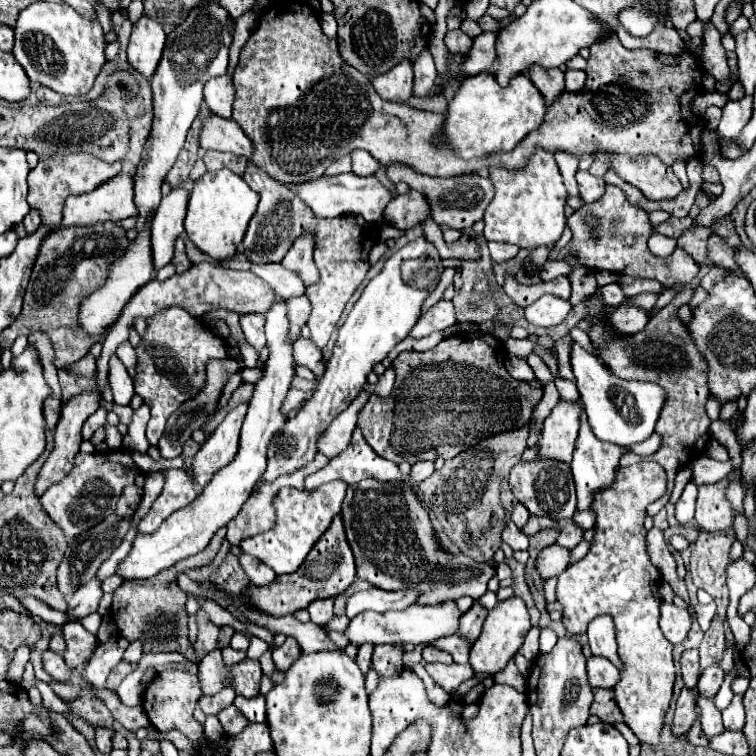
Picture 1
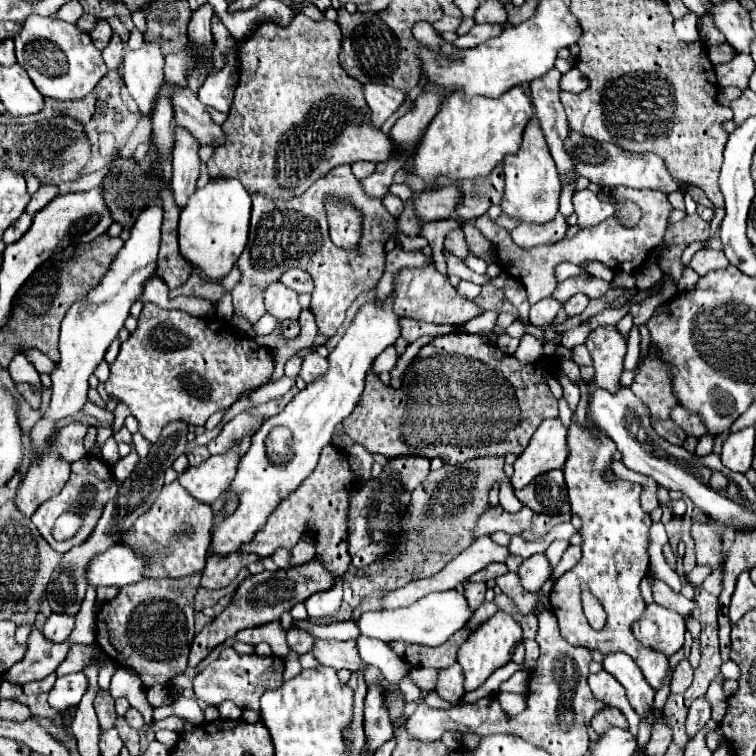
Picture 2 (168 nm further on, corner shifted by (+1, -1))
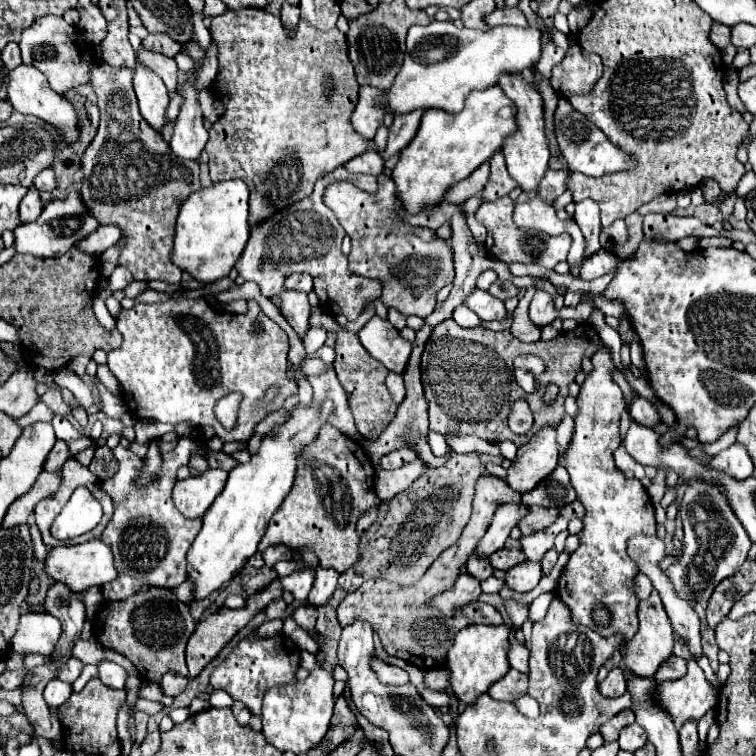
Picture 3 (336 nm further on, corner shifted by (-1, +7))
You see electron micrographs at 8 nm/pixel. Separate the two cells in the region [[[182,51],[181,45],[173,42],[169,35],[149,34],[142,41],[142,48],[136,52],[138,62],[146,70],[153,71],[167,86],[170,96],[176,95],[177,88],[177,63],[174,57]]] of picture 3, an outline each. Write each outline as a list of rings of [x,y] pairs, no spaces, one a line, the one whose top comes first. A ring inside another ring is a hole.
[[[149,34],[142,41],[142,48],[149,51],[157,52],[157,54],[165,55],[165,57],[174,58],[180,51],[181,45],[173,42],[169,35],[164,34]]]
[[[139,48],[136,57],[146,70],[153,71],[154,74],[158,75],[158,78],[162,79],[170,96],[176,95],[178,65],[174,58],[165,57],[165,55],[145,48]]]

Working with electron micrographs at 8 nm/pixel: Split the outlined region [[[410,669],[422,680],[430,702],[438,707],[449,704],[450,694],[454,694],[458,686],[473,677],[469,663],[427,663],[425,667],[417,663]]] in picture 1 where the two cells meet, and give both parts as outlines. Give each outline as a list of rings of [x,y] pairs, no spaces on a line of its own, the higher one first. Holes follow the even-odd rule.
[[[417,663],[410,669],[420,677],[420,680],[422,680],[426,694],[432,704],[438,707],[449,704],[450,694],[445,692],[442,687],[438,686],[438,684],[432,680],[431,676],[428,675],[428,671],[425,670],[425,667],[423,667],[421,663]]]
[[[427,663],[425,670],[432,680],[442,687],[443,690],[449,694],[454,694],[454,690],[458,688],[463,682],[473,677],[472,667],[469,663],[458,664],[452,663]]]

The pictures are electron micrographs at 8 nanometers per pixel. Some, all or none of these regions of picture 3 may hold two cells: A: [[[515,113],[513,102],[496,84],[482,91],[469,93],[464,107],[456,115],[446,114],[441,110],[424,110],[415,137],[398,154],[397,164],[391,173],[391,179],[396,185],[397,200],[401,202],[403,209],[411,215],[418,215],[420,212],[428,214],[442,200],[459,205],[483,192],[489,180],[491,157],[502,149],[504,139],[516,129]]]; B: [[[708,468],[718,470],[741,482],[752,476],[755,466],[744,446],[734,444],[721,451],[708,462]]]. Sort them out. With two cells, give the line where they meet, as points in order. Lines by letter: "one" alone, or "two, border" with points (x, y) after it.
A: two, border (489, 161), (485, 160), (469, 176), (455, 182), (446, 191), (444, 199)
B: one

